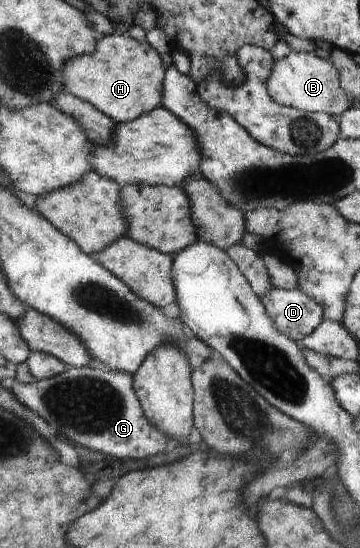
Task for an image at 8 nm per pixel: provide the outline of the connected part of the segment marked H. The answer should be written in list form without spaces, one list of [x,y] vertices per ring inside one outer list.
[[[108,33],[96,41],[94,53],[78,55],[64,63],[63,90],[71,93],[102,111],[117,123],[140,118],[144,113],[162,105],[162,81],[164,81],[164,63],[158,51],[146,41],[136,41],[129,34]]]

